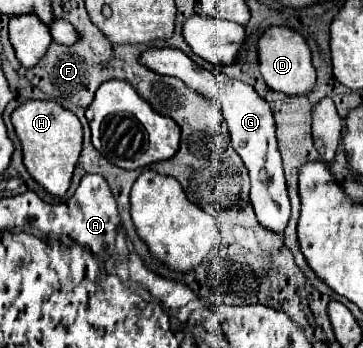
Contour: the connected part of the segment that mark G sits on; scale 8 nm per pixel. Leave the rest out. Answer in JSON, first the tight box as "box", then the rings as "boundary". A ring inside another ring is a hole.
{"box":[142,49,290,233],"boundary":[[[148,49],[142,55],[142,63],[150,69],[154,69],[160,75],[178,77],[186,83],[188,89],[196,91],[210,103],[216,103],[222,109],[222,115],[228,123],[232,145],[240,159],[244,161],[244,167],[248,169],[252,189],[250,189],[250,201],[254,207],[254,213],[258,217],[258,223],[268,229],[270,233],[284,233],[288,219],[290,219],[290,199],[286,191],[284,171],[282,171],[282,159],[280,151],[276,147],[276,125],[272,111],[268,103],[256,93],[256,89],[248,83],[242,83],[238,79],[228,79],[220,73],[212,73],[204,67],[198,67],[188,55],[184,55],[180,49]]]}

